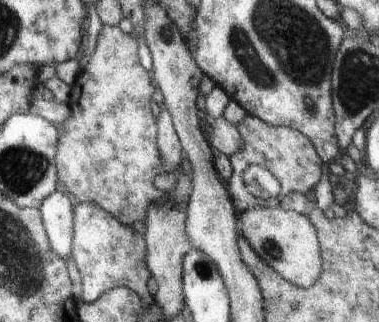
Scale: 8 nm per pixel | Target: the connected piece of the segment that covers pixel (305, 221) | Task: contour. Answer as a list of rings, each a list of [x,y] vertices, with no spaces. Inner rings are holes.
[[[256,206],[238,213],[239,228],[253,252],[283,278],[297,286],[309,286],[321,272],[321,250],[315,228],[307,215],[276,207]]]

